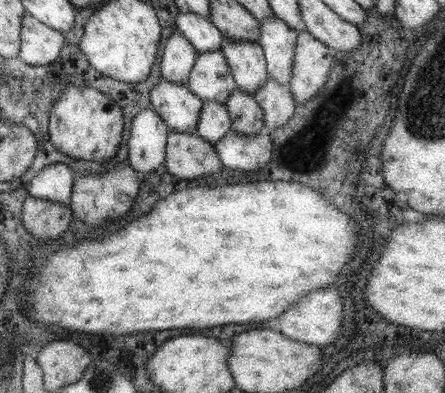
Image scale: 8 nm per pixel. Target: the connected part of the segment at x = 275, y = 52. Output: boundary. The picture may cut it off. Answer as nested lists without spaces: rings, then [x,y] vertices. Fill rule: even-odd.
[[[278,16],[260,22],[260,44],[265,53],[267,73],[284,86],[290,85],[298,32]]]

